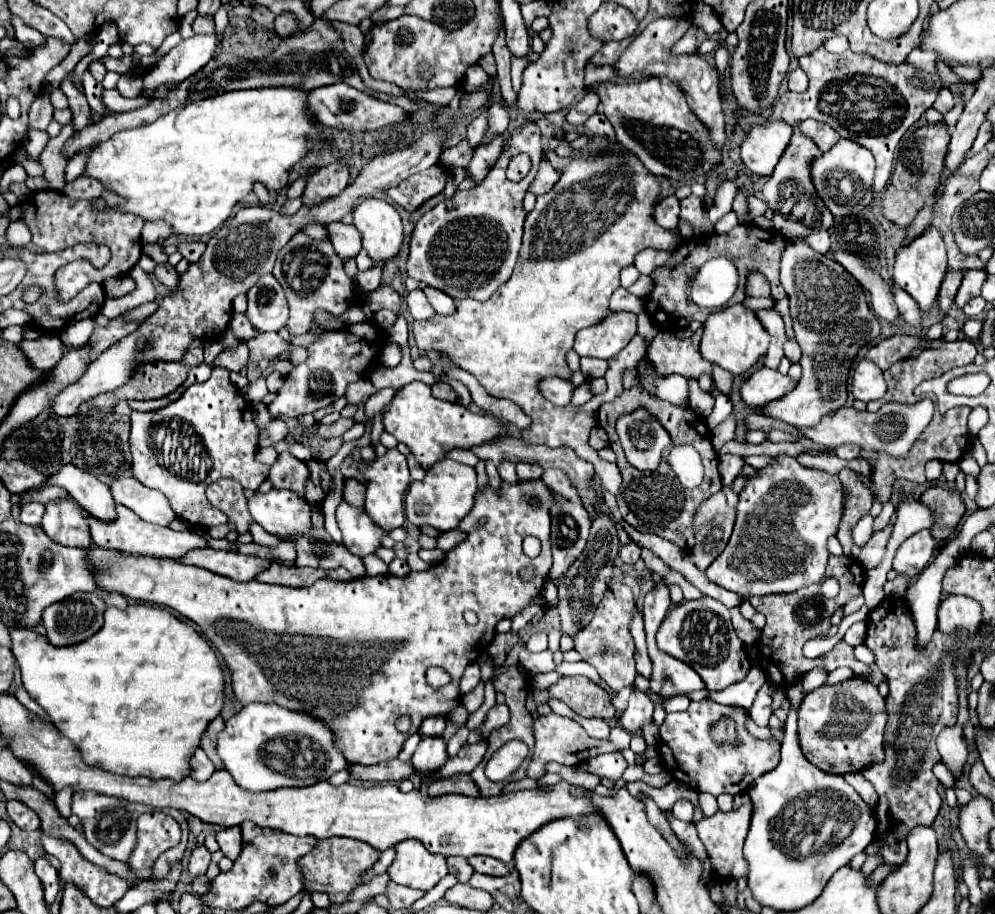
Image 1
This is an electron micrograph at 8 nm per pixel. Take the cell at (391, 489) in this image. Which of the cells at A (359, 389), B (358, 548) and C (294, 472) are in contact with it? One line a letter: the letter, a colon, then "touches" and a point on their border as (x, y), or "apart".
A: apart
B: touches (373, 519)
C: apart

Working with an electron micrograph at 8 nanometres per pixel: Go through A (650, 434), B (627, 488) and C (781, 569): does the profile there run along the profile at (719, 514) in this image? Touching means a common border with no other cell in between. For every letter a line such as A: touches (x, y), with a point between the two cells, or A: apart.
A: apart
B: touches (692, 528)
C: touches (727, 542)

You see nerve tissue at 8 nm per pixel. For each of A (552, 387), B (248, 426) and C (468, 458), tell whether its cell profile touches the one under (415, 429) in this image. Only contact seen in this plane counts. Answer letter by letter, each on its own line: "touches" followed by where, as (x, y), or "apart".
A: apart
B: apart
C: touches (459, 449)

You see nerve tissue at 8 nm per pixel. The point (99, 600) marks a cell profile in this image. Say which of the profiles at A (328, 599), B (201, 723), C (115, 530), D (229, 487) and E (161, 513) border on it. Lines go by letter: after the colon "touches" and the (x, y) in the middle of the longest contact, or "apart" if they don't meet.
A: touches (114, 592)
B: touches (88, 637)
C: apart
D: apart
E: apart

